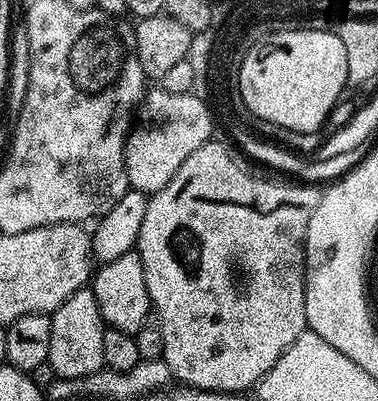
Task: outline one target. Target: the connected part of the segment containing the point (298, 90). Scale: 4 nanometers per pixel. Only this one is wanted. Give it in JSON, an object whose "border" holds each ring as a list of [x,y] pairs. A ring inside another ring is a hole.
{"border":[[[320,26],[270,33],[246,54],[240,70],[240,90],[250,111],[286,130],[319,132],[328,124],[332,108],[348,88],[346,46]]]}

